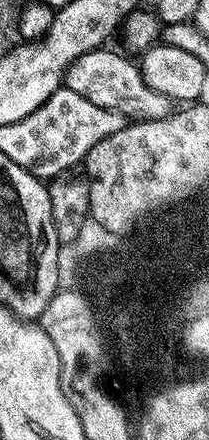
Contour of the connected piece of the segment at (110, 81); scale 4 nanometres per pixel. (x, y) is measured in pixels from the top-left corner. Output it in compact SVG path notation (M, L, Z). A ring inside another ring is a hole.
M96 49L77 57L64 73L62 86L68 87L73 93L81 93L85 101L93 101L93 105L101 105L101 109L113 109L141 121L170 115L173 100L157 93L157 89L149 89L149 85L145 85L138 62L132 61L118 50L107 50Z

